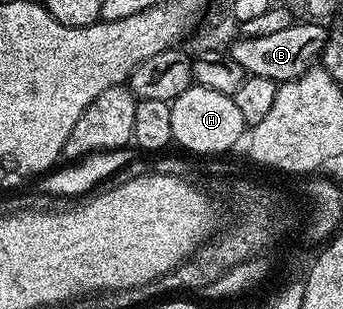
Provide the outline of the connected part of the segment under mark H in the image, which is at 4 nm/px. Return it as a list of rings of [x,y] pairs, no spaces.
[[[192,85],[187,88],[171,104],[171,136],[176,145],[183,149],[190,150],[193,154],[225,154],[237,141],[244,139],[247,134],[247,127],[239,108],[231,94],[215,92],[212,88],[203,88],[199,85]]]

